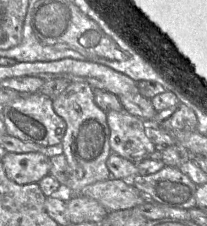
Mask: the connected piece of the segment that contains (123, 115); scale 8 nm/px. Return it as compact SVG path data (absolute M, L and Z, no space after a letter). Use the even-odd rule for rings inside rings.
M124 110L106 113L112 153L137 164L156 151L148 135L148 123Z

